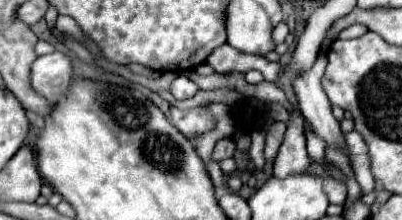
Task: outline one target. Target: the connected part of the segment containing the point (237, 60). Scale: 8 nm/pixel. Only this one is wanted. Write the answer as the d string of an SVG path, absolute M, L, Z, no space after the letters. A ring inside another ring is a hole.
M228 44L218 46L218 48L210 54L208 64L210 64L216 72L220 72L220 74L232 72L232 70L234 70L234 72L260 70L268 82L276 82L278 72L280 72L280 64L278 64L278 62L268 62L268 60L262 58L262 56L240 54L236 48L232 48L232 46L228 46Z

